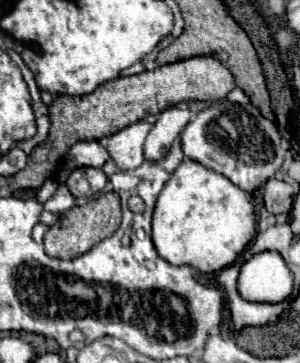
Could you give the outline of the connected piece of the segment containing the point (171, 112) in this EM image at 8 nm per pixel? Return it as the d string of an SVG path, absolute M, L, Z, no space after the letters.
M185 105L169 107L163 113L159 113L155 127L149 131L149 137L145 141L145 157L147 159L161 159L167 149L171 147L173 139L179 137L187 121L191 119L191 111Z

